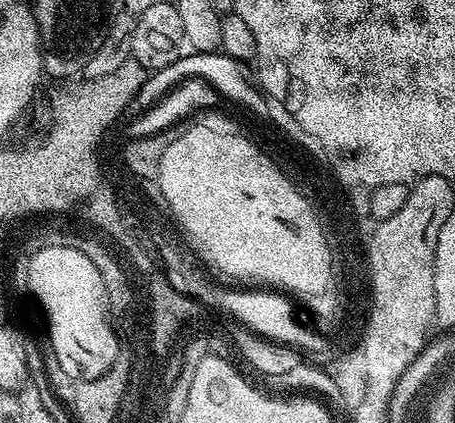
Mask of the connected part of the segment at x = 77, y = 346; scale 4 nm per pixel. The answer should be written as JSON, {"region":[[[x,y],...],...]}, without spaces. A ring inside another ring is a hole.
{"region":[[[67,245],[47,247],[44,255],[36,255],[35,261],[29,261],[31,285],[36,286],[38,301],[43,301],[46,317],[52,319],[52,339],[54,353],[60,364],[65,367],[74,380],[97,379],[102,377],[114,365],[116,356],[116,335],[108,317],[108,301],[106,289],[103,287],[102,274],[94,267],[86,254],[73,250]]]}

